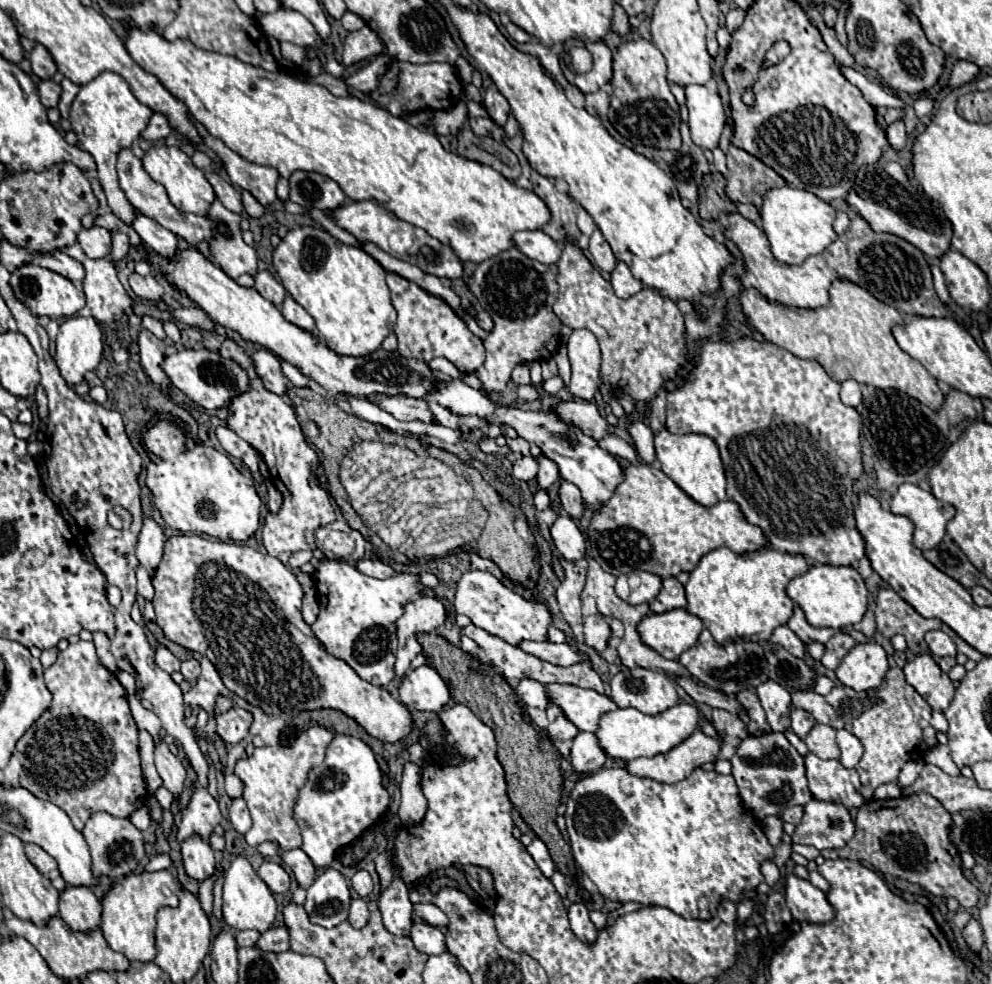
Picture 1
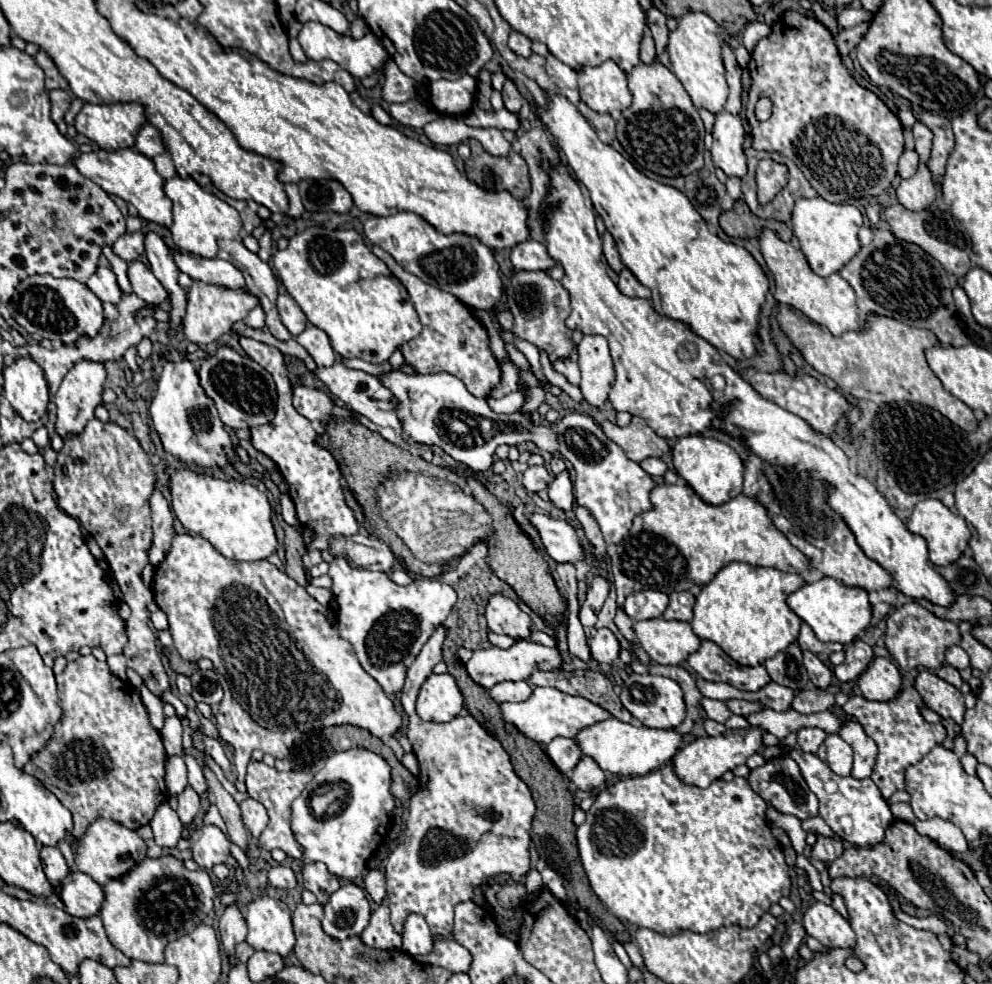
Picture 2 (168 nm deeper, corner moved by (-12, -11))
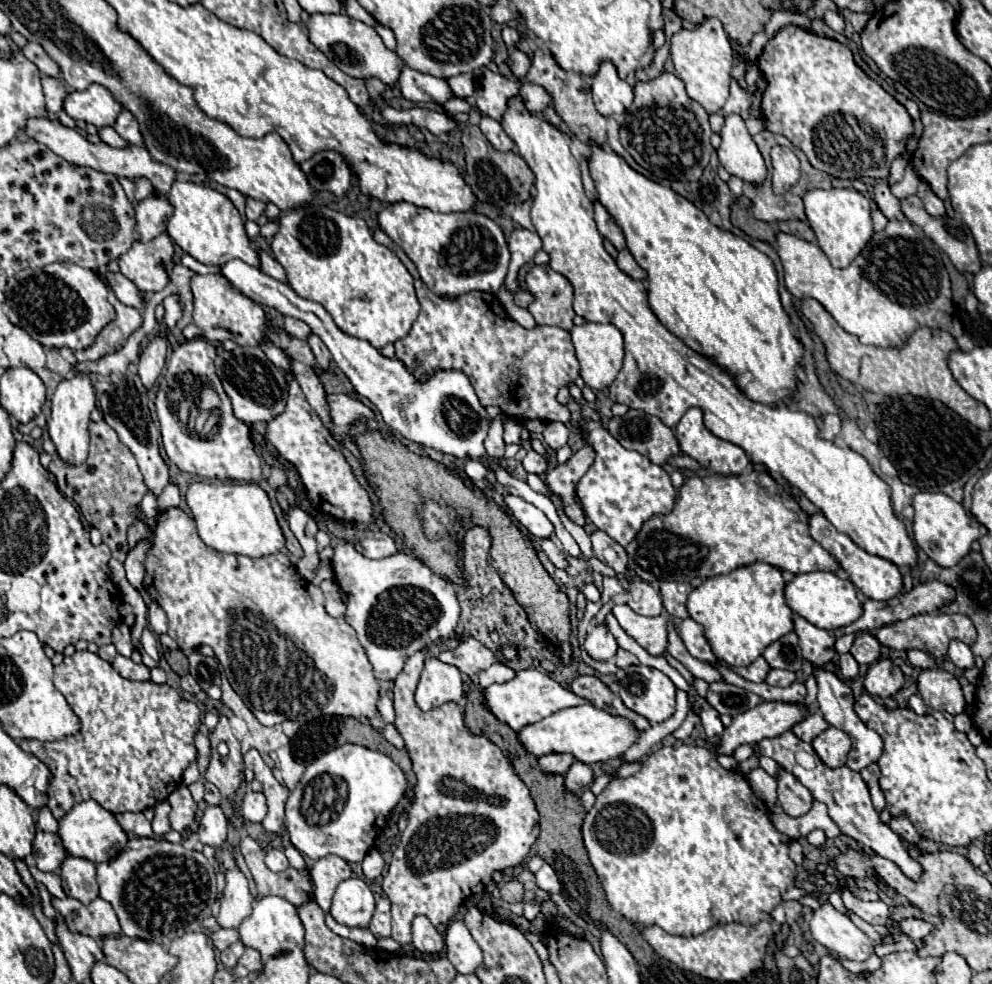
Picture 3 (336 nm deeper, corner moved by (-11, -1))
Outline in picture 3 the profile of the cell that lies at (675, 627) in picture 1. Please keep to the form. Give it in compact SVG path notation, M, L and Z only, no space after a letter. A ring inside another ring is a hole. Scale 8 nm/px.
M620 604L614 606L614 616L620 622L620 626L630 634L648 654L662 656L668 646L668 622L674 618L668 612L662 612L660 616L648 618L636 614L630 606Z

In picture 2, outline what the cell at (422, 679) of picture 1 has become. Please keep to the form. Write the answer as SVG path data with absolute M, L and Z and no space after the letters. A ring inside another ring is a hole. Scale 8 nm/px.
M431 674L421 686L417 714L431 722L449 722L463 710L463 696L451 674Z

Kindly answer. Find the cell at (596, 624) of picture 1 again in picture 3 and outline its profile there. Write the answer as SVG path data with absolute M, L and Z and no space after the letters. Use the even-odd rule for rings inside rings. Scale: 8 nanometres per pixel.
M600 624L600 626L594 626L588 632L586 642L584 642L584 648L586 648L586 652L594 660L610 660L616 654L616 650L618 650L618 642L610 634L608 626L606 624Z

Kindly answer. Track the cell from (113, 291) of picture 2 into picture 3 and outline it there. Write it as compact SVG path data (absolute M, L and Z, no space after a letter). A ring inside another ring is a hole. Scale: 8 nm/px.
M106 272L106 280L108 280L110 288L114 290L116 298L118 298L122 304L126 304L126 306L136 306L136 308L142 310L144 300L140 298L140 292L138 292L138 288L134 286L134 282L130 282L130 280L128 280L126 276L122 276L120 272L116 272L116 274Z

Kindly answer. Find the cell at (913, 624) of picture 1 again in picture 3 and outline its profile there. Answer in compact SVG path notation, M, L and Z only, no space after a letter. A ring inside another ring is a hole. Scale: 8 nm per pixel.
M916 614L908 620L902 622L894 622L894 624L886 624L878 630L876 634L878 642L886 648L892 650L900 650L900 652L908 652L908 650L922 650L932 654L934 658L944 658L946 650L948 650L948 642L950 640L962 640L964 644L972 644L976 640L976 628L970 622L968 616L964 614Z

